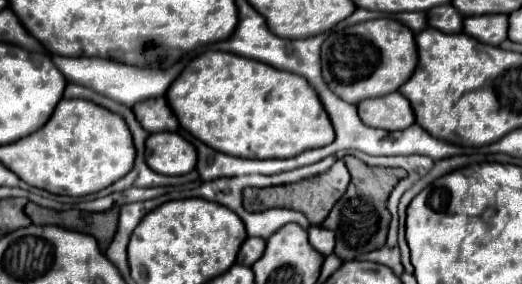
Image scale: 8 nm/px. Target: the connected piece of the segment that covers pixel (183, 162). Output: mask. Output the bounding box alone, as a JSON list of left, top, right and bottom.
[146,133,196,175]

